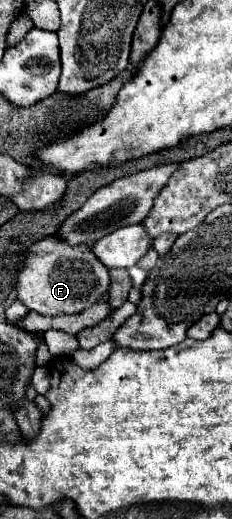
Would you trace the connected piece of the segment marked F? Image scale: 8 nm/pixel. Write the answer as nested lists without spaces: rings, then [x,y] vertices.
[[[57,235],[33,243],[17,277],[17,299],[41,315],[73,315],[101,301],[109,291],[109,269],[95,259],[91,247],[93,241],[71,247]]]

